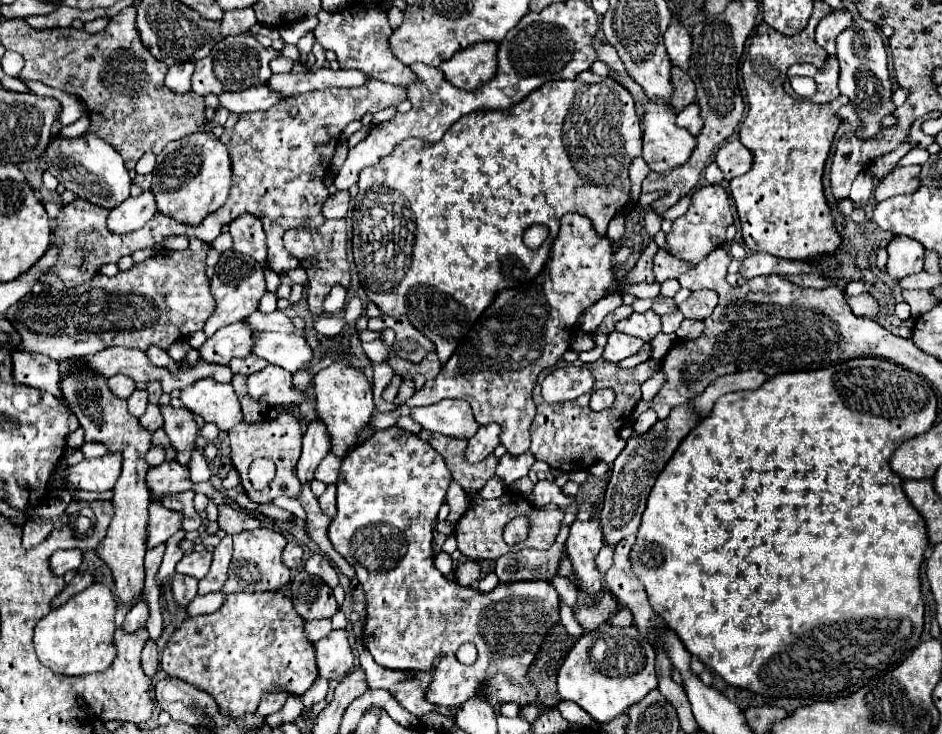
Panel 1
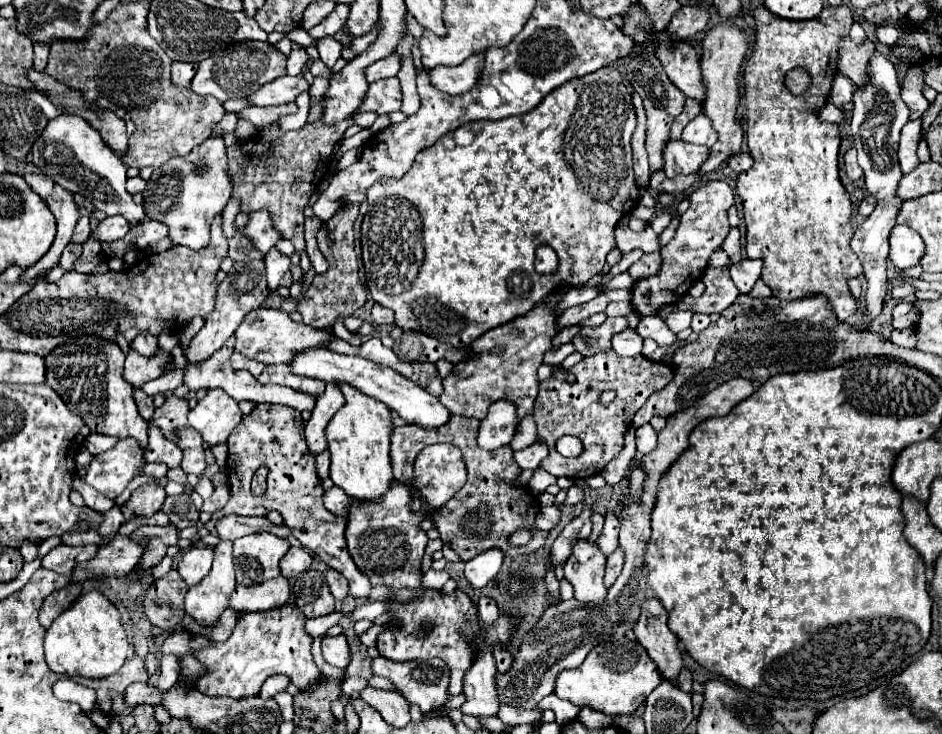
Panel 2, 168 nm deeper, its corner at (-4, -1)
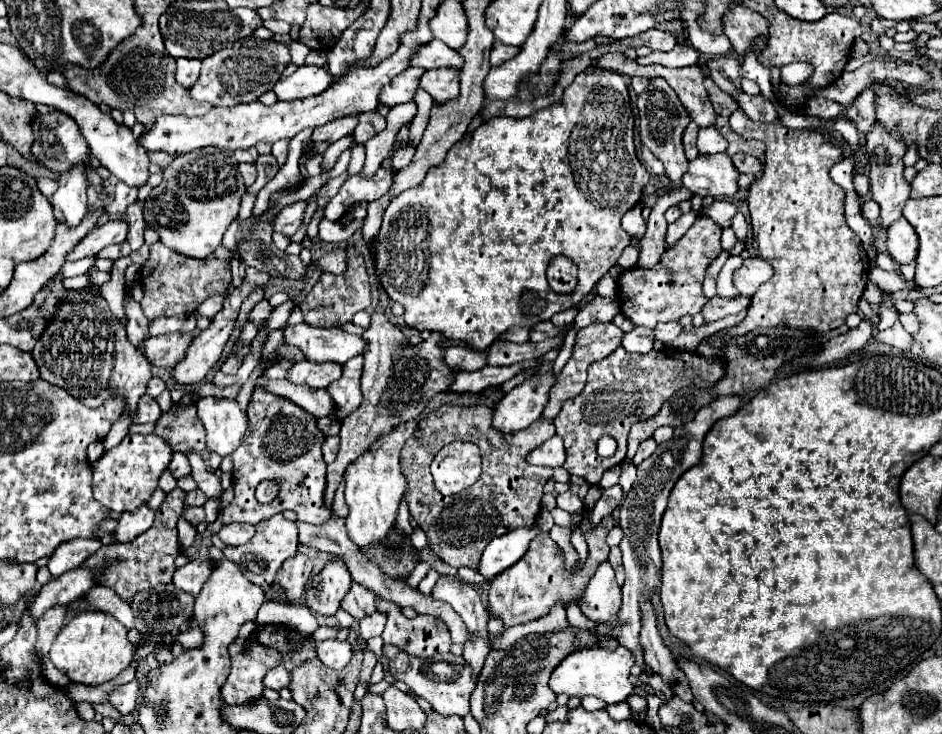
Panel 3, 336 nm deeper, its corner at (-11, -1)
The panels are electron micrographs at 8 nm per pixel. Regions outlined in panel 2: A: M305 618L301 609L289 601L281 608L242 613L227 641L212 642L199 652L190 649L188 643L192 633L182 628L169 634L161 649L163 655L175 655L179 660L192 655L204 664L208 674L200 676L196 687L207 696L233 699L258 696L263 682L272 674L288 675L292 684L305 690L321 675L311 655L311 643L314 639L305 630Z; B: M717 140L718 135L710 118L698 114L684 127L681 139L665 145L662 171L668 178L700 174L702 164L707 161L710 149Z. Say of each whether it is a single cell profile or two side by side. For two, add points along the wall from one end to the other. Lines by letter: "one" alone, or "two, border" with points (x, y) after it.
A: one
B: two, border (680, 139), (688, 143), (704, 144), (710, 148)

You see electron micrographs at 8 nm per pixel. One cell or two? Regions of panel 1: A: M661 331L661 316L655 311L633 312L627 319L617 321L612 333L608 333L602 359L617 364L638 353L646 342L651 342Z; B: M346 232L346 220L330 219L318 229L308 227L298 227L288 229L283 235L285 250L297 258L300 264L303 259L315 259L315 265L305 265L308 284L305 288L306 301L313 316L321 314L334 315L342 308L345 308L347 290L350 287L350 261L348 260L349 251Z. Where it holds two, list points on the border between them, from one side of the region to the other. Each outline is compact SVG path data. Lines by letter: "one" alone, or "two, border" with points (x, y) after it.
A: two, border (614, 330), (638, 336), (646, 341)
B: two, border (347, 288), (340, 282), (336, 282), (330, 288), (322, 302), (324, 312)

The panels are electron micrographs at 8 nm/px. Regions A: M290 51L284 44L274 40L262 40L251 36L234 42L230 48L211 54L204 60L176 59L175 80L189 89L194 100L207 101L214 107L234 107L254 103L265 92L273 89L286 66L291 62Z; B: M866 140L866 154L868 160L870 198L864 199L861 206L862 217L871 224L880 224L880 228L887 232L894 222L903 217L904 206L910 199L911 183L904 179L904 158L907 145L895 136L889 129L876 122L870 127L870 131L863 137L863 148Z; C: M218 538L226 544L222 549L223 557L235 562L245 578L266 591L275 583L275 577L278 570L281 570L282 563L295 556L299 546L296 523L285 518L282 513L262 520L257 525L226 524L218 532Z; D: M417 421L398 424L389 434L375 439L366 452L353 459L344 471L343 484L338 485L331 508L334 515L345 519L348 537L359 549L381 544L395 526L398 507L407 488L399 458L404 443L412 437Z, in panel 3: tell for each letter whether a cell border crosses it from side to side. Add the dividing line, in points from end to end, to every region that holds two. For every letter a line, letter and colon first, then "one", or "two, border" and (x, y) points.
A: two, border (202, 61), (199, 75), (188, 88)
B: two, border (870, 198), (878, 205), (878, 222)
C: two, border (255, 525), (255, 530), (247, 542), (240, 545), (226, 545)
D: two, border (343, 483), (344, 499), (348, 508), (345, 519)

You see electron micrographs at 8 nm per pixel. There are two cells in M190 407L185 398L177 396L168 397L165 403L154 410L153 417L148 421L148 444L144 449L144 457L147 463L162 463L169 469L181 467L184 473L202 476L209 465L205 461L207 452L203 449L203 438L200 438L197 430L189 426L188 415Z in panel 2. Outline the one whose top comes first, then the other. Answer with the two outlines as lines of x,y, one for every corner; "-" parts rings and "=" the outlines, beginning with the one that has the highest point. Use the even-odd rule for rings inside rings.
173,395
154,410
148,425
159,428
167,440
181,449
183,458
180,467
184,473
201,477
209,465
205,461
205,455
208,454
203,449
203,438
200,438
197,430
189,426
189,411
187,400
=
150,426
148,429
148,444
144,449
147,463
162,463
169,469
180,467
183,454
181,449
163,436
159,428

